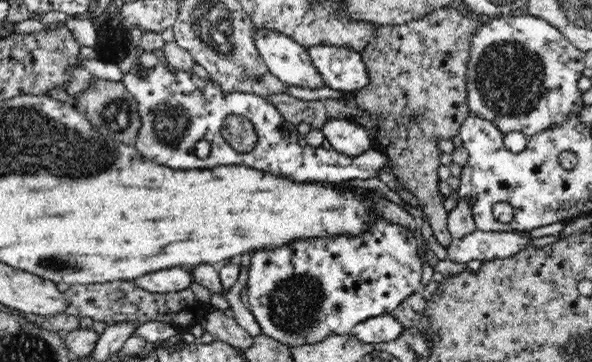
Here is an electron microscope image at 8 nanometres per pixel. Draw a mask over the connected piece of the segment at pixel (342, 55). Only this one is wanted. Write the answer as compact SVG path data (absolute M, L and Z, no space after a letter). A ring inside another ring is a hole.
M316 45L307 48L327 86L338 92L368 88L369 76L361 54L348 47Z

